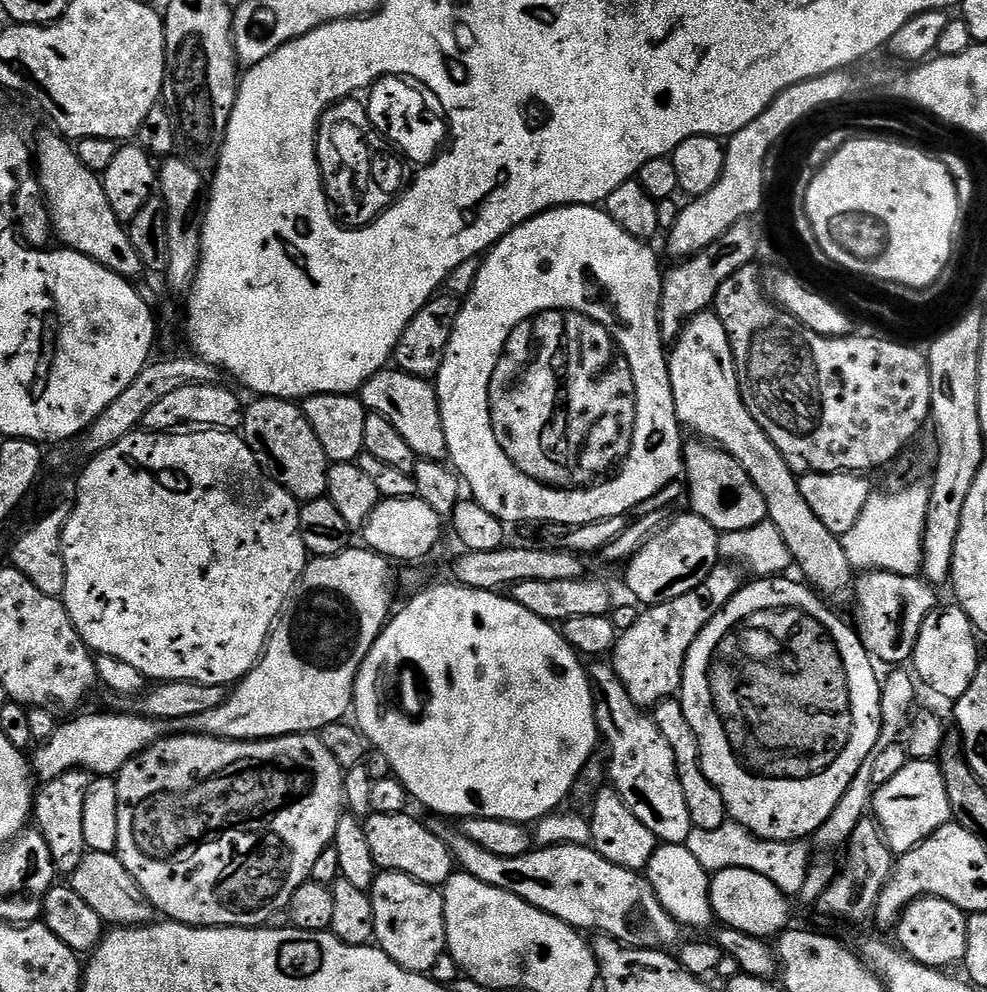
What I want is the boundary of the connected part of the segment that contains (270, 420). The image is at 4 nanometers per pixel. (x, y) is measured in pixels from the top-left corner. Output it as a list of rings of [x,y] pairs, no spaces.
[[[262,396],[253,401],[253,404],[249,403],[244,410],[242,435],[246,446],[250,446],[250,450],[256,455],[261,470],[271,480],[278,482],[278,486],[285,488],[297,502],[321,499],[328,491],[330,461],[326,450],[322,450],[322,442],[318,442],[314,430],[310,430],[310,422],[306,422],[303,407],[291,400],[279,400],[269,396]]]

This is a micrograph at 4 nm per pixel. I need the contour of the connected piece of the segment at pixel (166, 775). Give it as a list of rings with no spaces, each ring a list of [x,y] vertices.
[[[191,734],[166,736],[157,744],[151,744],[149,748],[142,750],[142,754],[130,758],[130,762],[126,762],[126,766],[122,766],[122,770],[117,772],[114,777],[118,790],[118,842],[116,843],[115,855],[120,857],[122,866],[126,866],[126,870],[134,878],[134,882],[138,882],[138,886],[142,886],[142,894],[146,894],[146,898],[151,902],[153,909],[159,915],[160,912],[164,915],[161,917],[177,924],[189,924],[192,928],[259,928],[263,926],[266,918],[274,911],[287,909],[294,890],[298,890],[298,886],[302,886],[304,881],[311,877],[314,862],[318,862],[318,854],[322,854],[322,850],[333,847],[338,822],[346,808],[344,803],[344,774],[345,769],[340,768],[338,762],[334,762],[334,754],[330,754],[330,750],[326,750],[326,746],[322,746],[319,735],[316,734],[279,736],[273,740],[219,740],[213,736],[193,736]]]

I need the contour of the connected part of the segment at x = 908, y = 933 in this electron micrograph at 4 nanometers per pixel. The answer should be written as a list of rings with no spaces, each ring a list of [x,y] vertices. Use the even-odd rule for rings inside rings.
[[[926,896],[909,904],[900,913],[894,933],[900,941],[899,947],[912,959],[924,964],[927,968],[947,969],[947,964],[959,965],[966,954],[966,930],[968,916],[958,906],[933,896]]]

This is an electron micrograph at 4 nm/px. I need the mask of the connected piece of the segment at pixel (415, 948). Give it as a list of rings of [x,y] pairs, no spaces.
[[[381,871],[372,884],[370,895],[376,931],[374,940],[378,947],[402,970],[431,973],[434,962],[445,955],[448,946],[443,891],[401,872]]]

